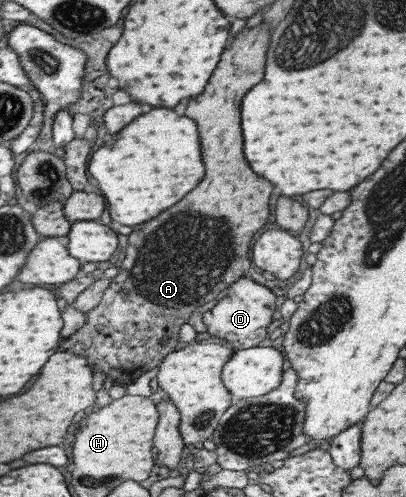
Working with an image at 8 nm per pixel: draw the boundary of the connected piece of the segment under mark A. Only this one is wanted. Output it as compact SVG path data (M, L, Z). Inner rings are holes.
M266 22L252 28L242 28L236 38L232 38L230 46L226 46L226 50L220 54L220 60L204 92L196 98L190 98L186 106L186 116L196 122L200 132L200 152L206 168L204 180L200 180L200 184L196 184L196 188L188 196L160 212L156 218L148 220L148 224L136 224L131 228L132 232L126 237L128 243L124 258L117 267L118 273L109 279L100 302L86 313L83 330L62 342L60 350L85 356L92 370L102 373L104 378L109 376L113 383L126 386L154 366L158 366L164 356L174 351L174 346L178 344L176 334L180 325L186 322L193 309L210 302L218 292L253 268L252 262L248 260L248 246L254 234L264 226L268 218L268 200L272 184L256 176L242 156L238 108L240 98L262 80L264 56L270 38L268 30ZM163 335L168 338L166 343L161 345L159 340Z

